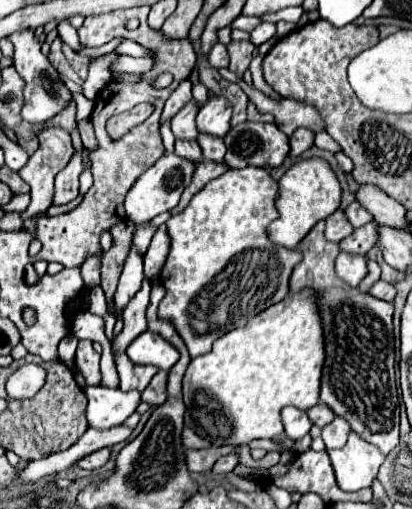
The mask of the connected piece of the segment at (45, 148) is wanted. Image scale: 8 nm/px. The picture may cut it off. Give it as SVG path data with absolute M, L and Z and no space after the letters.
M51 127L46 129L41 129L37 133L39 137L39 149L31 155L29 163L19 171L19 175L31 185L31 203L29 207L21 213L23 219L29 219L29 217L35 217L37 213L45 213L51 203L53 203L53 179L55 175L69 163L71 155L73 155L73 145L71 145L71 135L63 129L63 127Z

